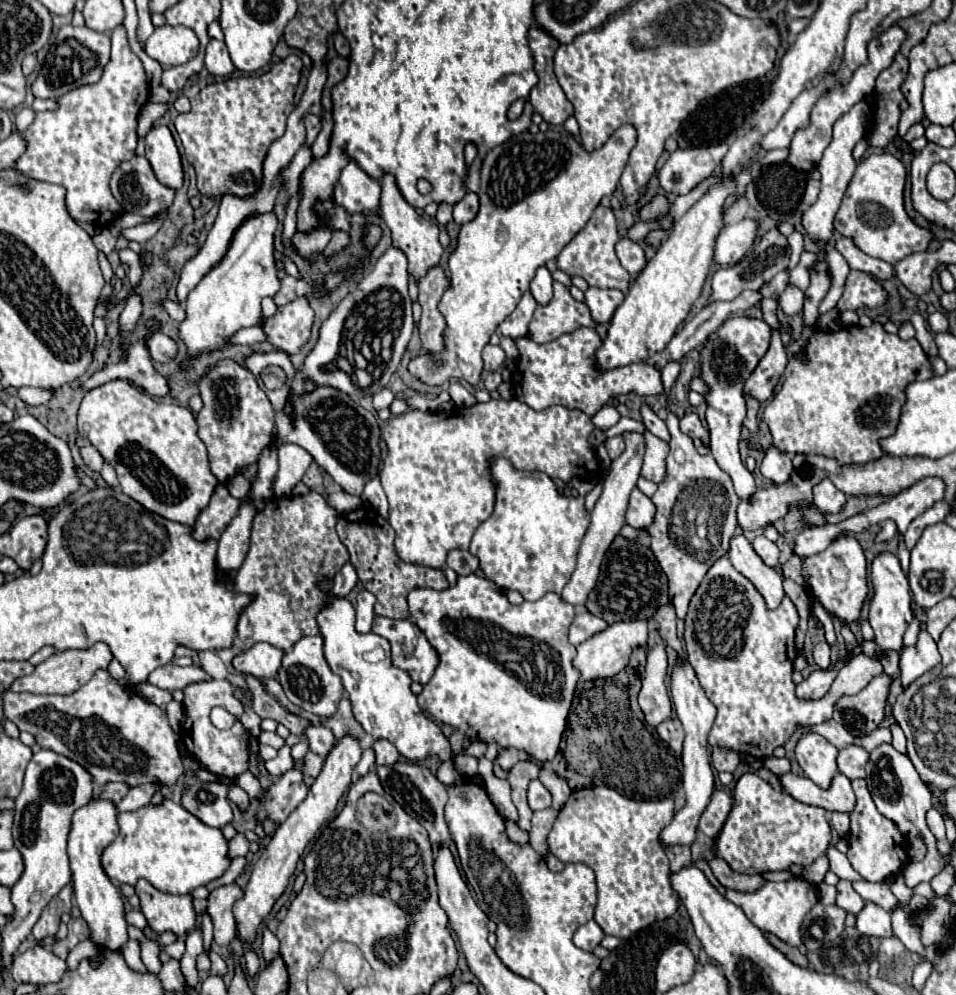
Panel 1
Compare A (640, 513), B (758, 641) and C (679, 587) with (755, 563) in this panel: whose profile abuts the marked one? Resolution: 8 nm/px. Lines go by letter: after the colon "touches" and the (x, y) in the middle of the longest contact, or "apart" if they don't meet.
A: apart
B: touches (753, 585)
C: touches (728, 545)

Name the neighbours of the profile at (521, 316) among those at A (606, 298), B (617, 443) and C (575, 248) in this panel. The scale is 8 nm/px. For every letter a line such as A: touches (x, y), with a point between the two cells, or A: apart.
A: apart
B: apart
C: apart

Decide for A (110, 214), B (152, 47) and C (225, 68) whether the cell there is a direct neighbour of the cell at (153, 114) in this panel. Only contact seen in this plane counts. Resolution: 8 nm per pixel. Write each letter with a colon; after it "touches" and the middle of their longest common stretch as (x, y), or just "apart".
A: touches (136, 124)
B: apart
C: apart

